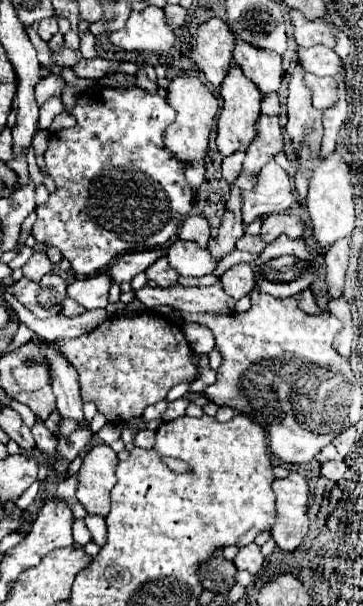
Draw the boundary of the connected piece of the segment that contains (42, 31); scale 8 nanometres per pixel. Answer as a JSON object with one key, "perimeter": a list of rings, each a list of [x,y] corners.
{"perimeter":[[[52,16],[52,18],[44,18],[44,22],[38,24],[38,34],[40,34],[40,38],[42,38],[44,42],[50,42],[50,38],[52,38],[56,32],[58,32],[58,22],[56,22],[54,16]]]}

